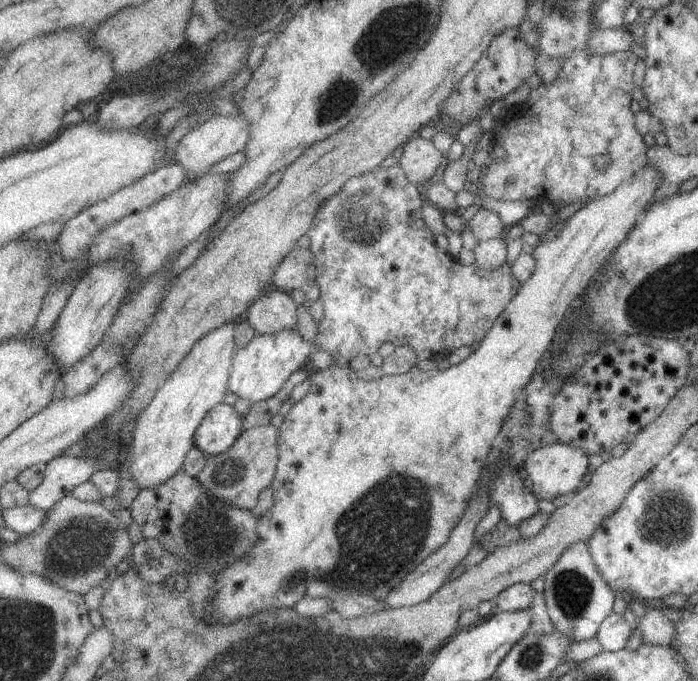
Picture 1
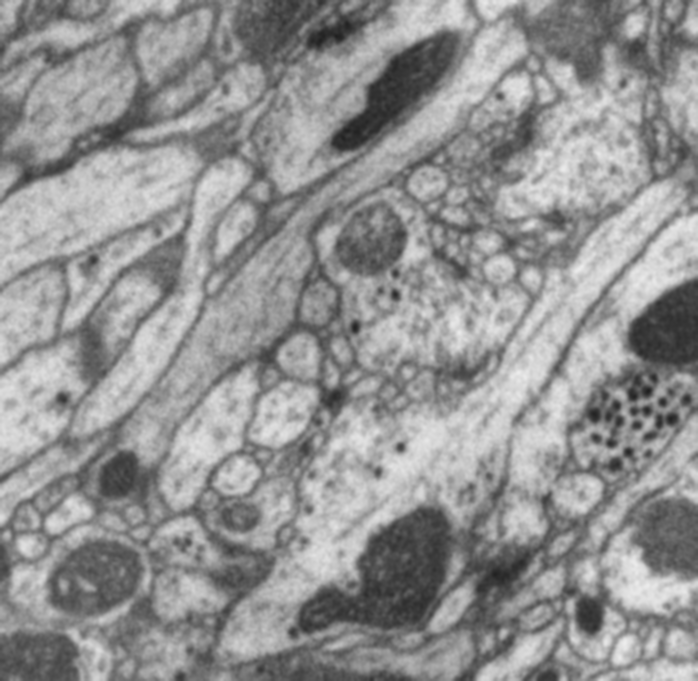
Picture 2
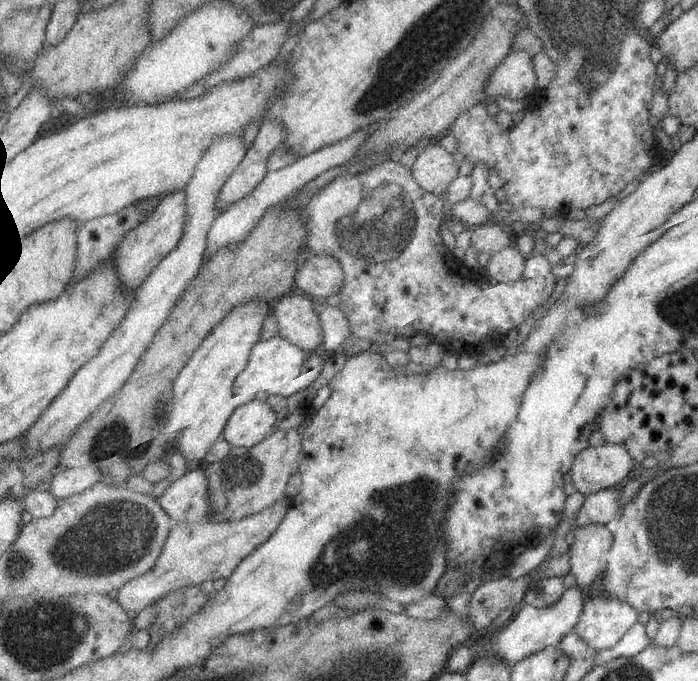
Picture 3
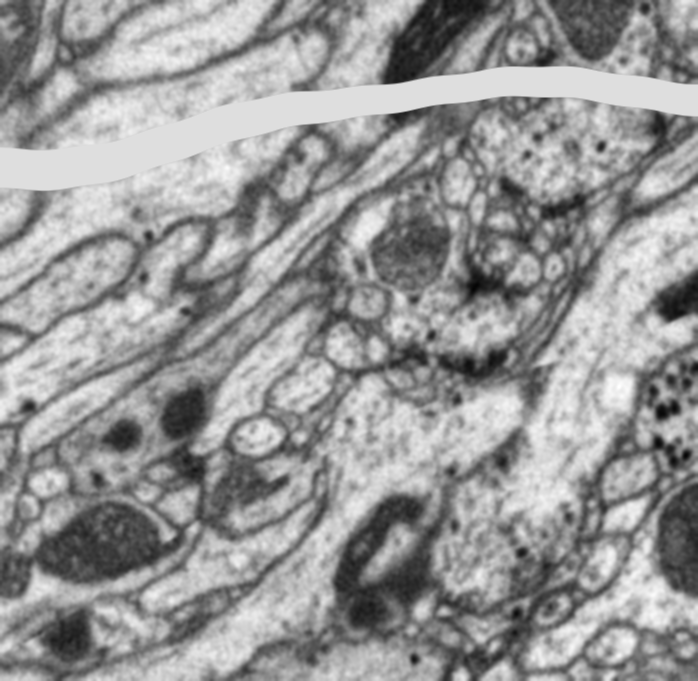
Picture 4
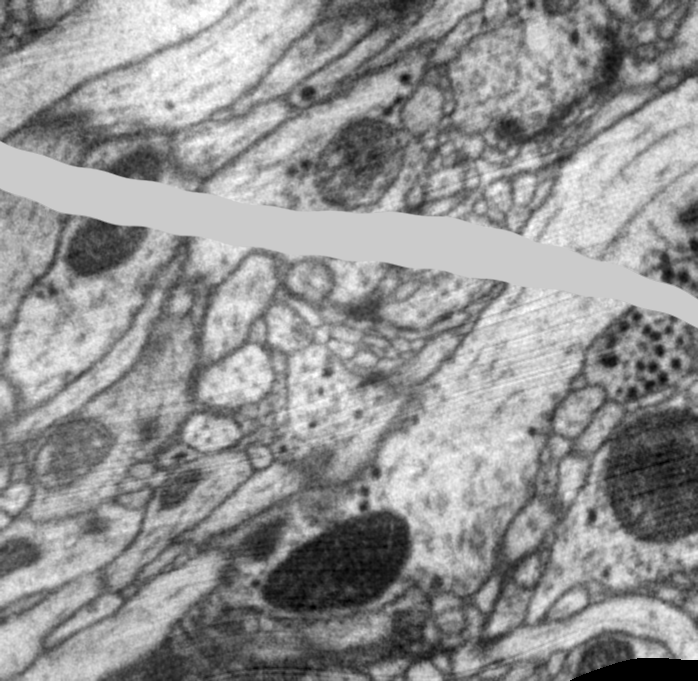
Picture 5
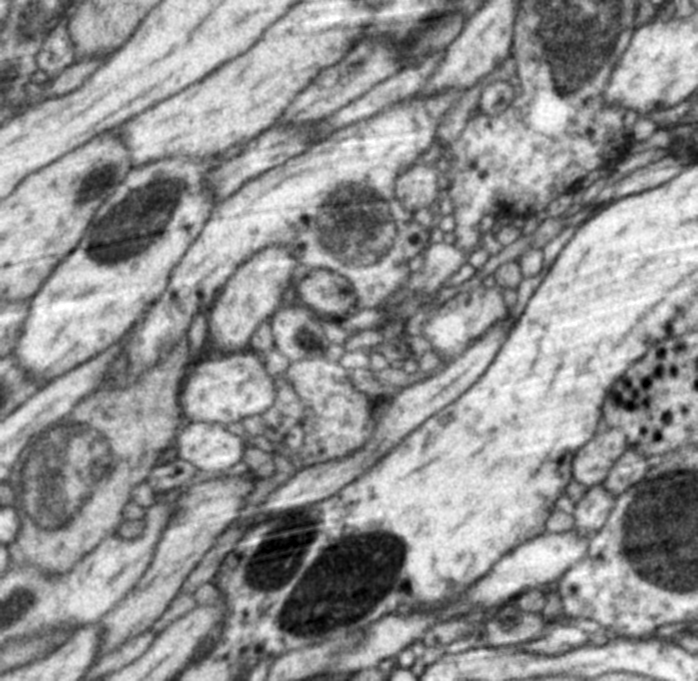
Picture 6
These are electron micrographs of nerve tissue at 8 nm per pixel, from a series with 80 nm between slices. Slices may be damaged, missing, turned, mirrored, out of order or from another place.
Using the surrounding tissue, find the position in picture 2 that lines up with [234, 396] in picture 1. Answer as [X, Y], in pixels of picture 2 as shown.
[253, 443]

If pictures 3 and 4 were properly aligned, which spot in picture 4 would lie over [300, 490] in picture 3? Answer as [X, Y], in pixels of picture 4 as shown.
[324, 496]

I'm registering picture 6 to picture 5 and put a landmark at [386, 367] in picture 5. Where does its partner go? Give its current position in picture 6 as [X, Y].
[408, 385]

